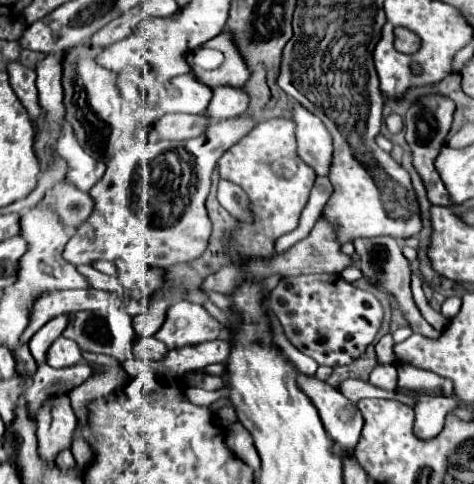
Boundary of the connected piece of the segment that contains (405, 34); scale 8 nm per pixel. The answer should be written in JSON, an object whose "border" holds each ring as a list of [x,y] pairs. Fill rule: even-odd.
{"border":[[[402,27],[395,29],[395,49],[397,51],[413,55],[415,51],[419,51],[419,45],[421,45],[421,39],[413,31]]]}

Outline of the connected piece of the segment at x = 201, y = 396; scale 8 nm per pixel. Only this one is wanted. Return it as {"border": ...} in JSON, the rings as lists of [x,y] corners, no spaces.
{"border":[[[189,387],[185,389],[185,399],[191,401],[193,405],[213,405],[217,399],[223,399],[229,393],[229,389],[224,387],[219,391],[205,391],[205,389],[199,389],[199,387]]]}

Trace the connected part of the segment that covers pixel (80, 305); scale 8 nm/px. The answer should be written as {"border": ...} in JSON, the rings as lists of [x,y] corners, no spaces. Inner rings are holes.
{"border":[[[69,289],[69,291],[49,291],[37,297],[29,309],[29,325],[21,333],[19,341],[29,343],[31,335],[39,331],[47,321],[61,313],[73,311],[95,311],[107,305],[107,295],[97,289]]]}

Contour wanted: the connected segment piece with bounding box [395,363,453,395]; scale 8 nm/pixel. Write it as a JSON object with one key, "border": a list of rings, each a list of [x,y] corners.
{"border":[[[397,363],[397,389],[441,389],[443,395],[453,393],[453,381],[445,379],[433,371],[413,367],[409,363]]]}

